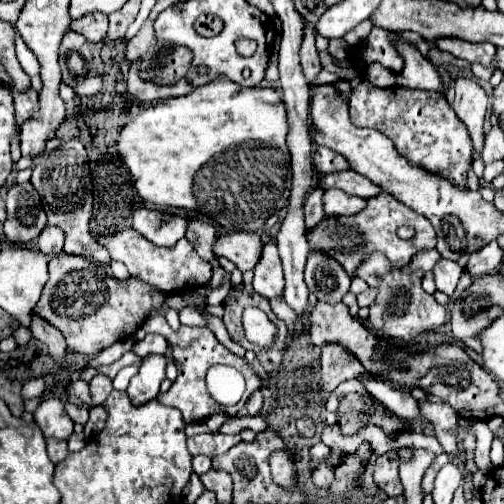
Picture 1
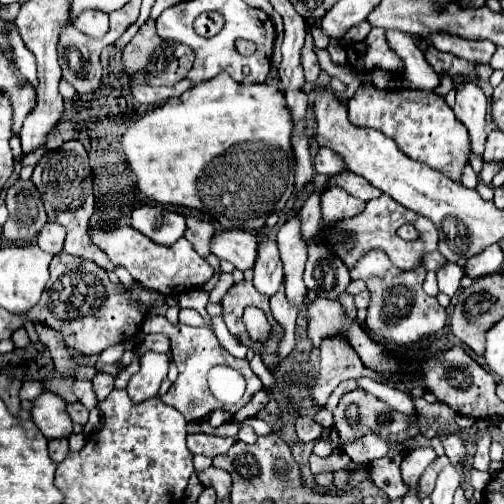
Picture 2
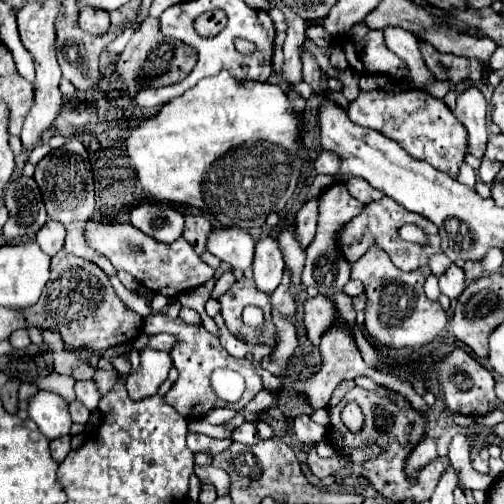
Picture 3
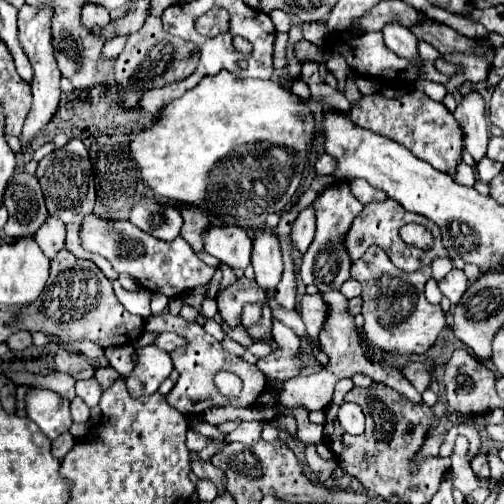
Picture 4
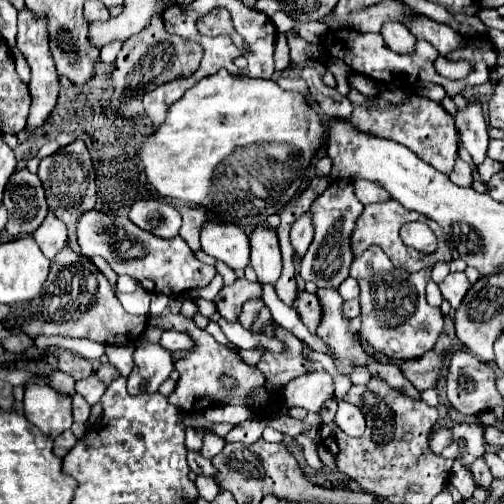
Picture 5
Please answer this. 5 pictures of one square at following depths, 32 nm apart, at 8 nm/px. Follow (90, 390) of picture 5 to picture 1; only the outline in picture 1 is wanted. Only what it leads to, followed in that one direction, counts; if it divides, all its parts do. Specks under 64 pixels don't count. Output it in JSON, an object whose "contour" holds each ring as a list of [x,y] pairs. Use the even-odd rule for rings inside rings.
{"contour":[[[76,380],[76,382],[68,384],[68,392],[70,392],[72,396],[80,398],[80,400],[82,400],[84,404],[88,404],[90,408],[94,406],[94,404],[92,404],[92,398],[90,398],[90,392],[88,392],[88,382],[84,382],[84,380]]]}

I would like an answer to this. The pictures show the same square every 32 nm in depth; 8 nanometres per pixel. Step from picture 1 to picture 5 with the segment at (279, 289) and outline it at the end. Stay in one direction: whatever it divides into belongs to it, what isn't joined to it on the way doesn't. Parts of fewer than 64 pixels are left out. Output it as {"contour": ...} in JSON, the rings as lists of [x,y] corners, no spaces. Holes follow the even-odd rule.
{"contour":[[[256,226],[248,232],[250,240],[250,266],[258,274],[260,284],[274,284],[282,272],[282,256],[278,236],[268,226]]]}

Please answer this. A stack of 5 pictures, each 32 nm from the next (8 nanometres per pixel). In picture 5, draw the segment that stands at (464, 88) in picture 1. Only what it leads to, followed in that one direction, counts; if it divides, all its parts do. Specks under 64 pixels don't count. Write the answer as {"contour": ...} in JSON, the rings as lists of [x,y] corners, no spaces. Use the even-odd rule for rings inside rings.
{"contour":[[[468,100],[468,108],[458,110],[454,120],[456,120],[458,134],[460,134],[460,142],[472,156],[472,164],[480,166],[488,150],[488,128],[482,116],[480,102]]]}

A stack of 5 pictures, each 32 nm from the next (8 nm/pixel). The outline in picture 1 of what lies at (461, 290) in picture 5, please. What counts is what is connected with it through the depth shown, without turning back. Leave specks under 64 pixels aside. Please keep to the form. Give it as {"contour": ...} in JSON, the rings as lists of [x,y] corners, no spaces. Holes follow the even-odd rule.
{"contour":[[[442,258],[436,268],[434,268],[434,278],[436,278],[436,286],[440,292],[452,296],[452,292],[456,290],[456,284],[460,280],[460,274],[462,274],[462,266],[458,266],[456,262],[452,260],[446,260]]]}

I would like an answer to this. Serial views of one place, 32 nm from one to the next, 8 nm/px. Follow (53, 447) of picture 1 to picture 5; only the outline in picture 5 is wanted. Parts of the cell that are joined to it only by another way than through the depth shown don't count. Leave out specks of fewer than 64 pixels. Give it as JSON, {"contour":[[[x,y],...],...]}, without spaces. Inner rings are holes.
{"contour":[[[68,430],[68,432],[60,434],[60,436],[54,440],[54,454],[56,454],[56,456],[66,456],[74,444],[76,444],[76,436],[72,434],[72,430]]]}

